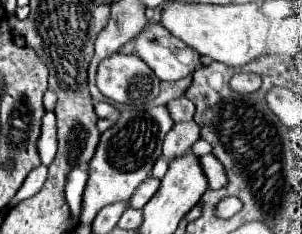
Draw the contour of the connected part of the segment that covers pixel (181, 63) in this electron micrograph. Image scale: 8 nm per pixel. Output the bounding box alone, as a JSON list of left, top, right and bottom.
[132,23,200,81]

